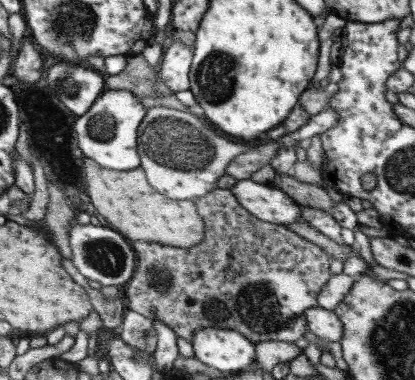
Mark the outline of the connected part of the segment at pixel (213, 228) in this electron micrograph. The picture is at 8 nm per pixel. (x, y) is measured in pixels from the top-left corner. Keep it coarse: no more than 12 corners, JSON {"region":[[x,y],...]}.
{"region":[[231,190],[202,243],[129,242],[127,310],[293,342],[329,255]]}

